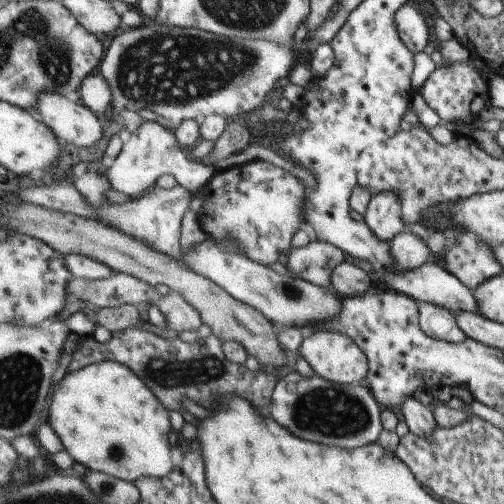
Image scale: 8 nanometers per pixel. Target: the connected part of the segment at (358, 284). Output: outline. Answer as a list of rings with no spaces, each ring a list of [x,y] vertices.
[[[342,262],[330,276],[331,289],[341,297],[358,296],[372,290],[372,281],[366,271],[350,262]]]

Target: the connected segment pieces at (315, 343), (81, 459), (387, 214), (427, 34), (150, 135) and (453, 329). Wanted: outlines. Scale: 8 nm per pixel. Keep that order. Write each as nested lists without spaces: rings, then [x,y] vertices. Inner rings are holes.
[[[322,329],[307,333],[298,353],[319,377],[343,385],[358,386],[365,383],[369,371],[368,359],[362,349],[342,332]]]
[[[114,361],[97,362],[74,372],[67,371],[57,387],[58,391],[51,394],[45,417],[60,438],[63,450],[74,462],[82,464],[88,471],[103,472],[126,482],[134,482],[143,476],[162,478],[170,474],[173,466],[166,456],[166,448],[174,420],[170,422],[168,410],[130,368]]]
[[[386,190],[378,192],[370,199],[363,214],[366,226],[380,238],[380,242],[390,242],[395,236],[406,230],[400,214],[400,196],[398,192]]]
[[[403,4],[394,12],[394,24],[400,40],[412,54],[422,52],[431,41],[435,41],[424,14],[417,6]]]
[[[144,120],[128,142],[124,143],[116,160],[108,166],[106,176],[110,188],[122,192],[126,196],[136,196],[156,185],[162,174],[174,176],[178,185],[188,188],[188,192],[200,192],[204,186],[211,182],[214,176],[213,168],[206,161],[195,160],[186,154],[184,146],[178,144],[176,134],[170,128],[156,121]]]
[[[418,303],[420,328],[426,336],[451,343],[462,342],[467,336],[457,325],[455,315],[445,308],[430,303]]]

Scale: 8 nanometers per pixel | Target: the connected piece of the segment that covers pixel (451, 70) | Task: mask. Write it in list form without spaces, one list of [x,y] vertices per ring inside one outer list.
[[[471,61],[454,62],[448,66],[440,66],[426,79],[419,91],[426,104],[440,116],[450,122],[473,123],[480,113],[489,106],[489,90],[484,73]]]

